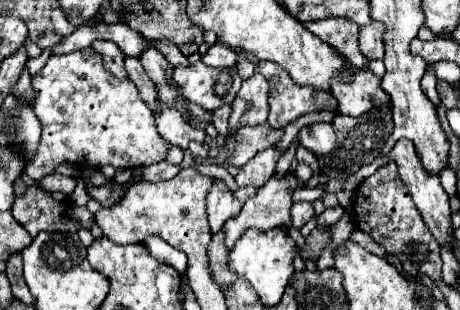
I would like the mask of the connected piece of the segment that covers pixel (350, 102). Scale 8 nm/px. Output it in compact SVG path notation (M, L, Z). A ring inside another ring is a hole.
M368 69L358 71L352 81L334 79L330 93L338 101L338 113L350 117L358 117L366 111L372 111L374 107L390 103L388 95L380 87L380 77L376 77Z

